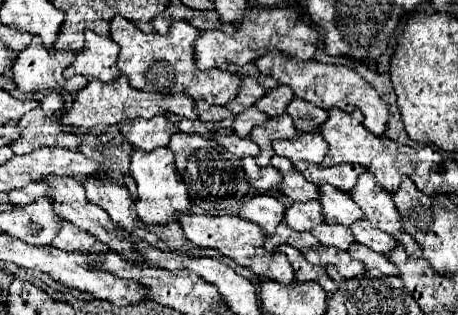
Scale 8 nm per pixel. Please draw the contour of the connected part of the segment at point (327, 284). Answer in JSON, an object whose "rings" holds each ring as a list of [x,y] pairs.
{"rings":[[[283,246],[283,252],[287,254],[293,270],[295,270],[295,278],[297,282],[317,282],[321,288],[325,288],[325,292],[337,292],[339,286],[337,282],[333,282],[325,268],[323,266],[313,266],[311,262],[305,260],[303,252],[295,250],[295,248],[289,248],[289,246]]]}

